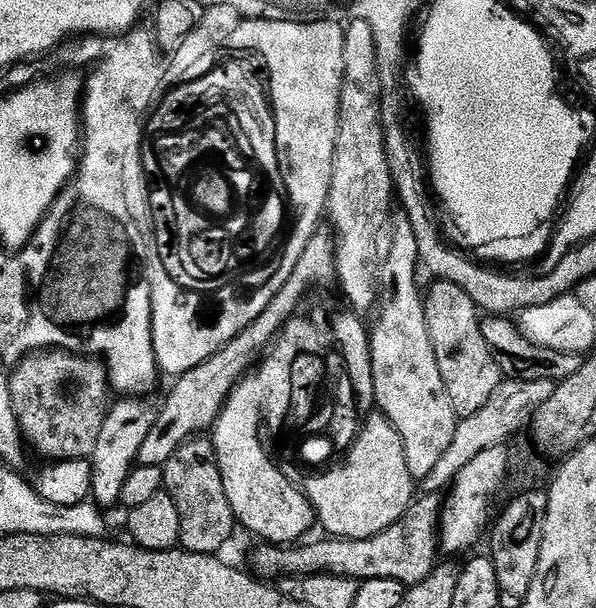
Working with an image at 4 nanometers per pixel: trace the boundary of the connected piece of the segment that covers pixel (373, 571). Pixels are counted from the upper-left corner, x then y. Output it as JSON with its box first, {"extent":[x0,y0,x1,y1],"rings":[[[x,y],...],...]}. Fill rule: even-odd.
{"extent":[253,494,443,586],"rings":[[[425,494],[422,497],[422,500],[421,497],[414,499],[409,509],[391,526],[387,526],[387,530],[371,538],[324,538],[314,544],[302,543],[300,546],[261,546],[265,548],[254,554],[253,564],[258,568],[256,571],[265,578],[314,576],[320,572],[329,572],[333,576],[346,576],[358,582],[371,578],[395,578],[395,582],[406,586],[422,584],[439,563],[437,536],[439,540],[443,517],[443,500],[440,495]]]}

